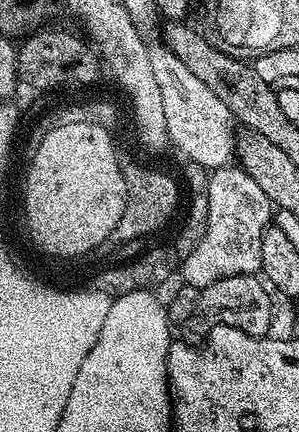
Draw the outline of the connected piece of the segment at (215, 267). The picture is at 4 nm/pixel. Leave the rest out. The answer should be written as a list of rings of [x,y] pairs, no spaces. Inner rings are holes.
[[[236,165],[222,166],[219,170],[210,171],[207,183],[209,184],[209,216],[207,217],[207,231],[198,246],[191,254],[186,255],[181,263],[182,281],[188,286],[195,286],[203,291],[217,280],[237,276],[238,274],[258,275],[262,271],[261,264],[261,236],[265,236],[267,227],[273,222],[273,207],[271,201],[261,192],[257,180],[249,176],[242,168]]]

